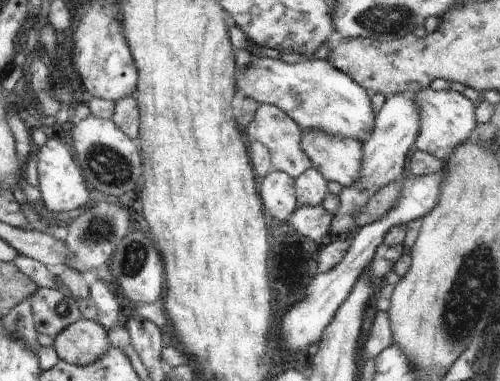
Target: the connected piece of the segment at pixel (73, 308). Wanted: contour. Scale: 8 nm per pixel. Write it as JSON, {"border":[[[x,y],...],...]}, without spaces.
{"border":[[[39,288],[37,292],[31,296],[30,301],[32,302],[32,313],[36,331],[41,334],[47,334],[47,336],[54,337],[62,330],[65,330],[70,324],[83,318],[76,298],[73,295],[66,296],[59,289]]]}

